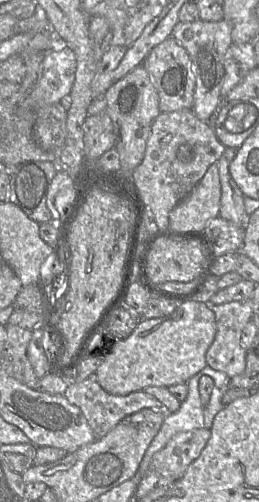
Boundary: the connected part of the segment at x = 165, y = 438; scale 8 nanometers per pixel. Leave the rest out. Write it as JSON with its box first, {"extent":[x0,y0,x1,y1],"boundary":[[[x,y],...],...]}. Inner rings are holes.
{"extent":[132,365,221,484],"boundary":[[[209,365],[204,367],[200,372],[191,377],[187,382],[188,395],[181,402],[177,412],[166,413],[164,422],[155,436],[139,465],[136,475],[132,478],[137,484],[149,470],[152,458],[155,453],[161,450],[168,441],[177,433],[204,428],[204,406],[199,394],[199,381],[202,376],[212,373],[221,373],[214,370]]]}

